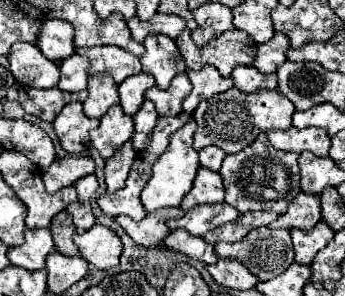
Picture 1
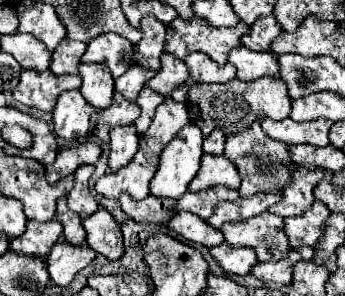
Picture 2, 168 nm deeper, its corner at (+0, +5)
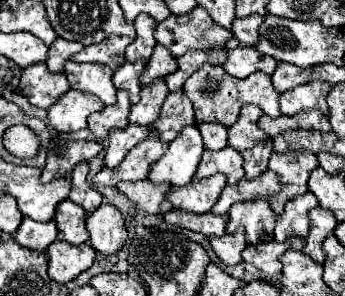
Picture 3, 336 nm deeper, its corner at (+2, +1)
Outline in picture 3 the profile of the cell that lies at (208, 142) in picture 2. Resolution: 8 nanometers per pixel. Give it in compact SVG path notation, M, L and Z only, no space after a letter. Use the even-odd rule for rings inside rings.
M204 121L204 123L198 123L196 127L202 133L206 149L218 151L218 149L224 149L228 145L228 129L224 125L220 125L220 123L206 123Z

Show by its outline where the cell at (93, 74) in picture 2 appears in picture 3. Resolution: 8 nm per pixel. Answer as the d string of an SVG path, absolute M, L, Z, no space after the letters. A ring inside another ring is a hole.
M64 63L64 75L72 89L96 95L104 105L116 103L116 87L112 83L112 69L100 63Z

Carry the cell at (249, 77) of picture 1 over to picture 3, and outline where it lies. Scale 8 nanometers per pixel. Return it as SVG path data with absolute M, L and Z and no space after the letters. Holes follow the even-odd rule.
M236 47L236 49L228 51L224 69L226 69L226 73L230 73L232 77L238 77L238 79L244 79L254 71L264 71L264 73L272 75L276 69L276 61L268 55L262 55L254 47L252 49Z

